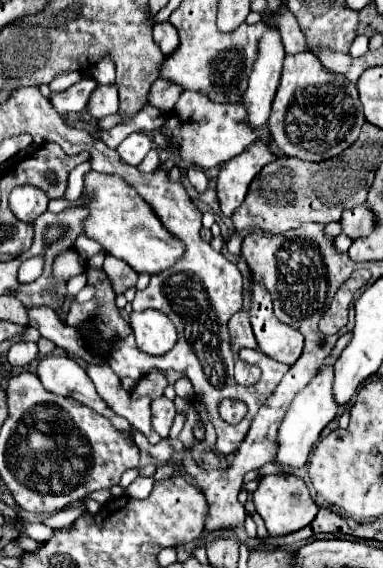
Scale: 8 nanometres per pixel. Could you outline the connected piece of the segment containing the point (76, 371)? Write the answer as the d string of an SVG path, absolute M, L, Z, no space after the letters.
M47 355L39 361L37 367L37 377L41 379L43 387L55 395L65 395L65 397L73 397L79 403L85 403L87 407L95 409L97 413L105 415L107 419L111 419L111 423L119 429L131 431L127 419L115 415L105 401L97 395L93 381L87 377L85 369L75 363L71 357L65 355Z

